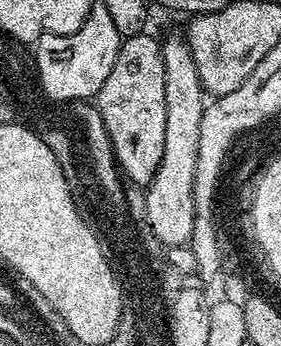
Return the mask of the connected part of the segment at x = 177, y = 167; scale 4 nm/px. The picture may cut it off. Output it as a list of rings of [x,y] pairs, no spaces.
[[[181,34],[161,40],[164,57],[164,155],[160,157],[158,172],[148,184],[144,210],[156,217],[152,224],[160,243],[166,247],[189,244],[194,232],[194,174],[200,149],[200,121],[208,106],[202,89],[192,49]]]

